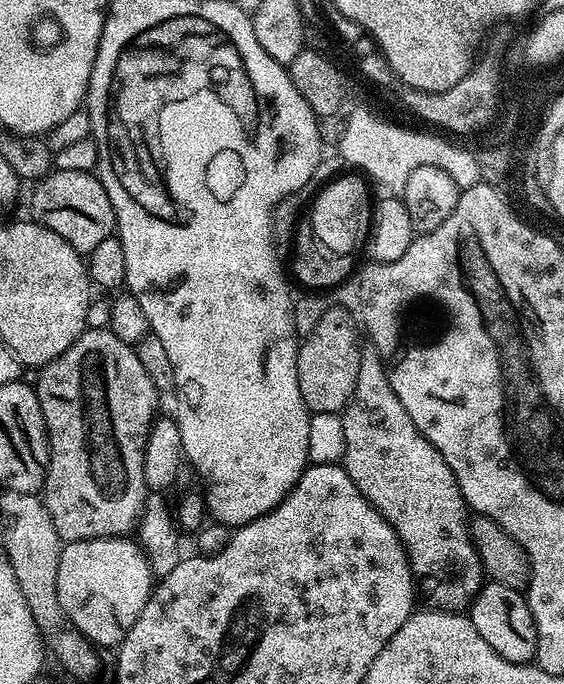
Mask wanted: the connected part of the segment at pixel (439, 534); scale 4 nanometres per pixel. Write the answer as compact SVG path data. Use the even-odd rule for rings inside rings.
M368 346L361 351L358 378L354 382L354 394L350 394L342 413L344 421L344 458L342 466L346 474L358 486L358 490L370 502L370 506L394 530L400 545L408 557L408 566L419 595L429 600L433 609L459 613L476 599L486 583L484 566L469 528L470 509L458 486L455 474L446 466L446 458L414 426L406 406L398 402L394 386L390 386L388 372L380 361L375 348Z

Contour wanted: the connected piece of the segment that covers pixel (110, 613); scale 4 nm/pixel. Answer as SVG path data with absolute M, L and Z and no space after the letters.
M128 538L73 540L60 549L56 583L60 608L69 625L101 649L115 649L124 641L154 587L154 576L140 544L130 541Z

